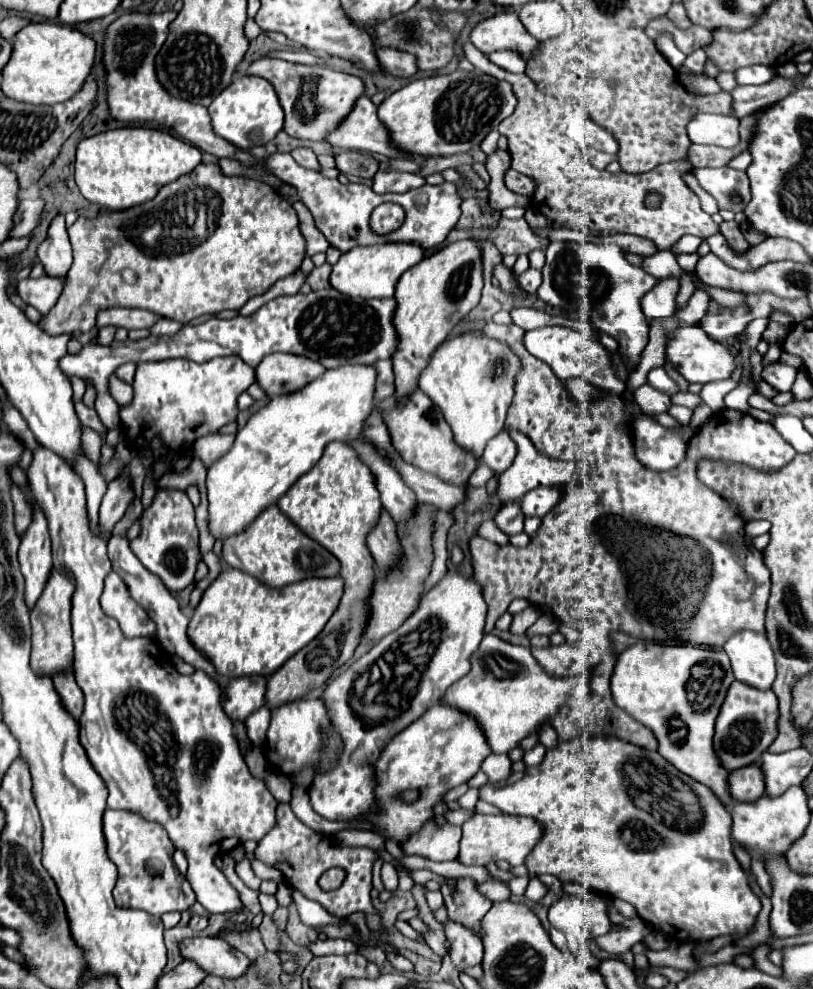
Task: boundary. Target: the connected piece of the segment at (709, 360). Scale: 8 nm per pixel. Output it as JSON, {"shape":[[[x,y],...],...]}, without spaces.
{"shape":[[[691,325],[691,327],[679,327],[671,331],[671,343],[667,343],[665,359],[673,363],[673,367],[685,377],[689,383],[709,383],[709,381],[719,381],[731,377],[735,369],[735,359],[731,357],[729,349],[723,347],[721,343],[713,341],[701,327]]]}

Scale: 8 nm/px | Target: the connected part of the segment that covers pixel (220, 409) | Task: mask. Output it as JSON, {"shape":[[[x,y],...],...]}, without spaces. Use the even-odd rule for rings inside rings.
{"shape":[[[215,357],[201,365],[187,361],[187,359],[141,363],[141,365],[137,365],[137,373],[135,373],[133,399],[129,405],[119,407],[119,421],[121,421],[125,437],[129,437],[129,441],[133,445],[141,445],[141,447],[135,447],[137,451],[149,449],[151,441],[155,437],[159,437],[169,451],[181,451],[183,445],[193,443],[199,437],[217,433],[223,425],[235,421],[237,413],[239,413],[237,397],[243,391],[247,391],[249,385],[253,385],[253,383],[255,383],[255,369],[247,367],[247,363],[243,363],[237,357]]]}

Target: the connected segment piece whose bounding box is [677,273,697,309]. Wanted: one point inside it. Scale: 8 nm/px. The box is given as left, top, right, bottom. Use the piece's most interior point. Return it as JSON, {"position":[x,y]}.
{"position":[688,285]}

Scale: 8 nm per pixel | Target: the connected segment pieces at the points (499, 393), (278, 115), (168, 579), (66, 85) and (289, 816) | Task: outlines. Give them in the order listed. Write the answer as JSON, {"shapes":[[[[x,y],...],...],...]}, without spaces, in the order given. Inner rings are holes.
{"shapes":[[[[463,333],[435,349],[419,375],[419,389],[443,411],[455,443],[481,459],[487,441],[503,429],[519,367],[519,359],[507,345],[487,339],[481,333]]],[[[255,75],[235,77],[233,83],[213,99],[209,105],[209,115],[215,133],[239,149],[265,145],[283,129],[283,109],[275,89],[267,79]]],[[[159,489],[151,507],[141,515],[143,531],[131,541],[131,549],[145,569],[155,573],[169,591],[183,591],[195,581],[197,563],[201,561],[199,531],[195,525],[195,509],[185,491]]],[[[29,23],[23,27],[13,43],[13,55],[3,71],[1,89],[7,97],[33,103],[55,105],[71,99],[85,83],[95,63],[97,43],[75,27],[57,23]]],[[[279,803],[277,805],[277,825],[259,841],[255,855],[257,855],[257,859],[269,863],[271,867],[277,867],[285,875],[285,881],[291,887],[301,891],[307,899],[323,905],[331,915],[343,919],[351,913],[363,913],[365,923],[367,923],[371,933],[383,933],[385,931],[381,925],[379,911],[371,905],[371,895],[369,895],[371,893],[371,869],[373,869],[375,859],[379,857],[373,849],[339,847],[339,845],[331,843],[331,839],[327,835],[317,833],[317,831],[309,829],[307,825],[303,825],[293,815],[289,803]],[[331,867],[343,867],[347,871],[347,877],[339,889],[323,891],[317,881]]]]}

